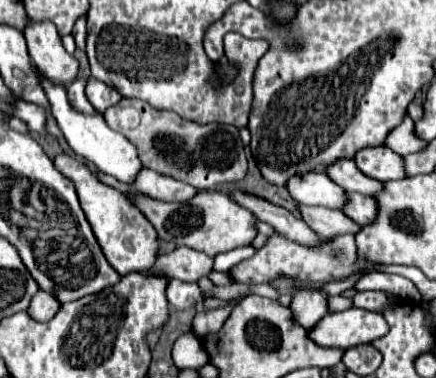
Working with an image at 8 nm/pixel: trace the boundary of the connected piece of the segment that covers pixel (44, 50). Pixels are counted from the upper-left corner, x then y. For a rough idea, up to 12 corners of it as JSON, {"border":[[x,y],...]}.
{"border":[[28,21],[28,53],[50,81],[68,85],[78,61],[62,47],[56,25]]}

